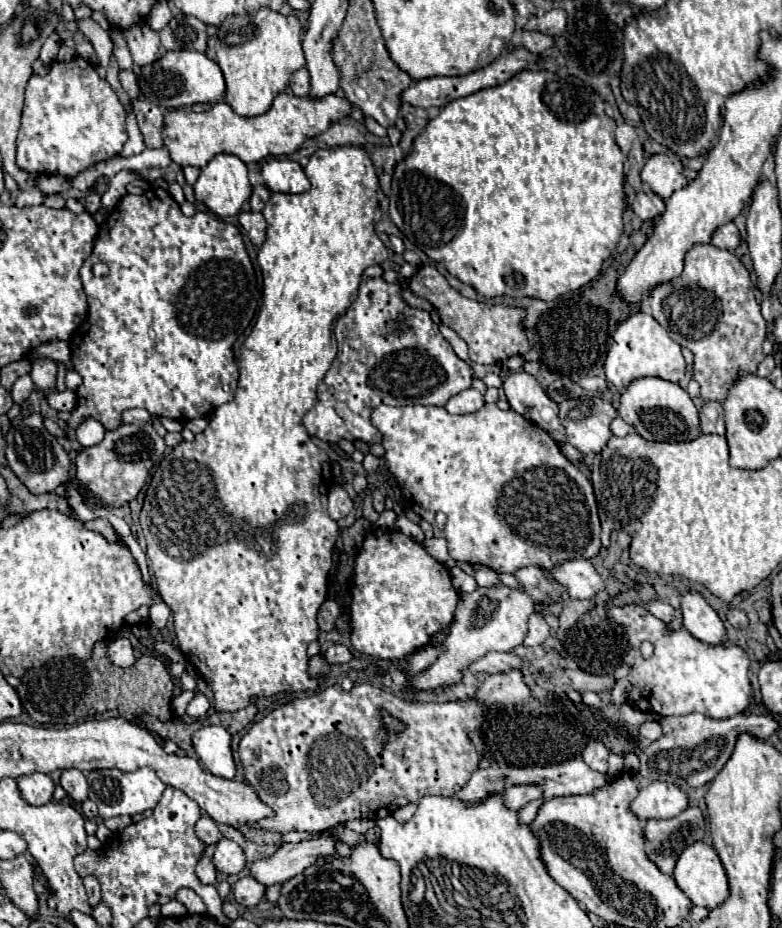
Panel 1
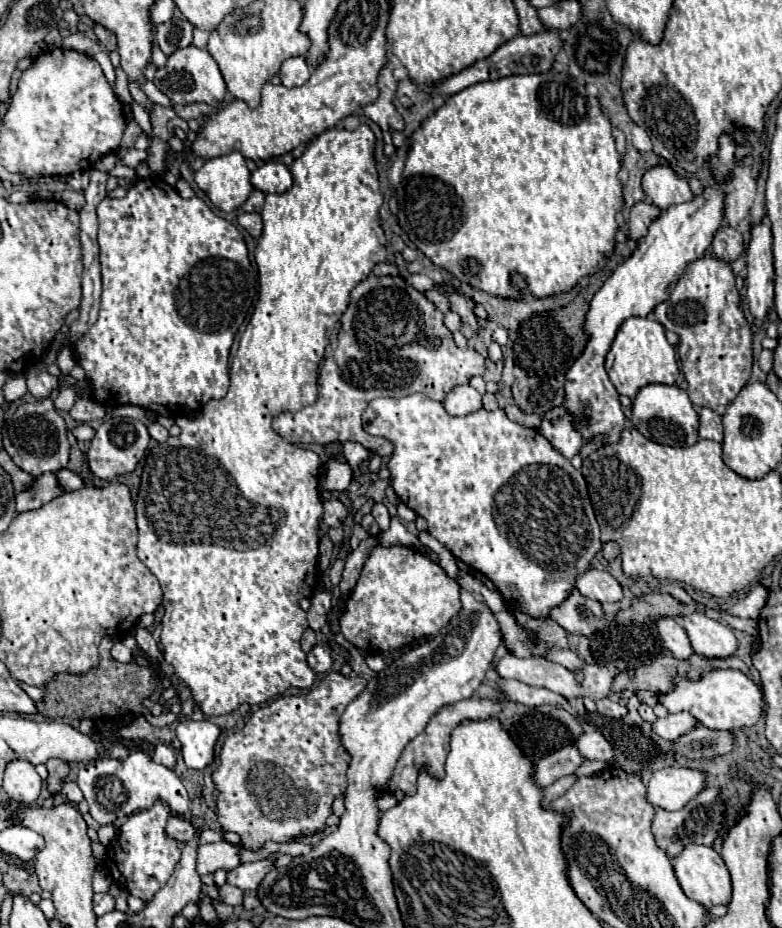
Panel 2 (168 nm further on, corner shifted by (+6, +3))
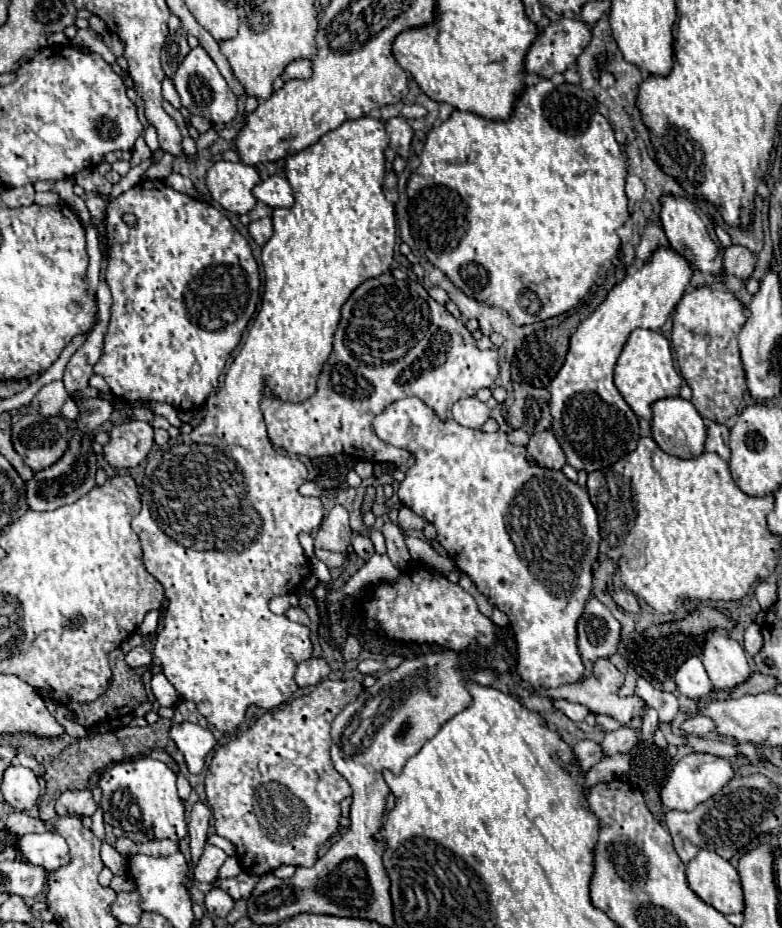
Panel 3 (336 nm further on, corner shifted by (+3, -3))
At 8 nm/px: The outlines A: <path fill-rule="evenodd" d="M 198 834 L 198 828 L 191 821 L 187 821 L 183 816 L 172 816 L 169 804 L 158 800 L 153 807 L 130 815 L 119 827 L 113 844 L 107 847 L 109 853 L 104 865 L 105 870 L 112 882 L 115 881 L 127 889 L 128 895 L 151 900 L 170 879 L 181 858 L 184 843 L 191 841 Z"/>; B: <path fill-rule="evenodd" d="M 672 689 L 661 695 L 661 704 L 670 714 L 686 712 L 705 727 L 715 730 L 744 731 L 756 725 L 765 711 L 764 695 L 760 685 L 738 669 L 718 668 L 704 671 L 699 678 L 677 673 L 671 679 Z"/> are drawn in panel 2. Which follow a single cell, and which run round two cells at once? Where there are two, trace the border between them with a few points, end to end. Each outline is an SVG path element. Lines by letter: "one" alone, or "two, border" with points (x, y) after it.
A: two, border (171, 815), (165, 825), (165, 831), (183, 844)
B: one

